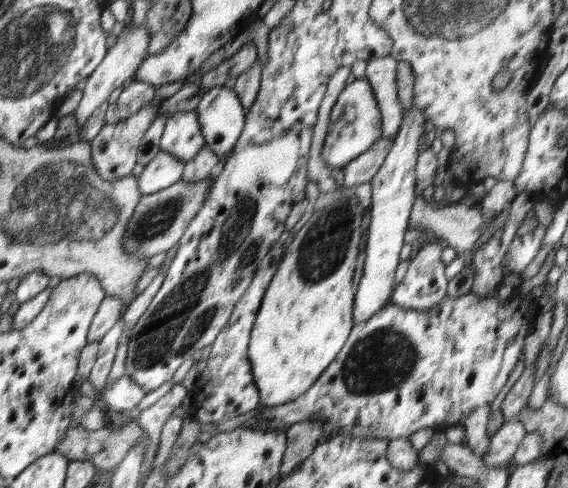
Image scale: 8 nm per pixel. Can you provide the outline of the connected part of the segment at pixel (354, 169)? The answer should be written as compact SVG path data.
M381 137L371 148L346 164L345 182L341 185L341 189L370 181L384 163L385 157L394 143L393 139L394 137L388 139Z

